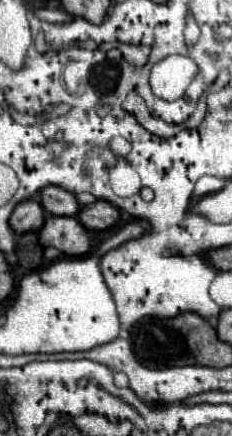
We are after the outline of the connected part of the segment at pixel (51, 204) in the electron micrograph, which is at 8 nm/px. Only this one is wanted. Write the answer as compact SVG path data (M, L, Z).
M46 186L40 192L40 202L42 202L44 210L54 216L76 216L80 210L76 194L64 190L60 186Z

